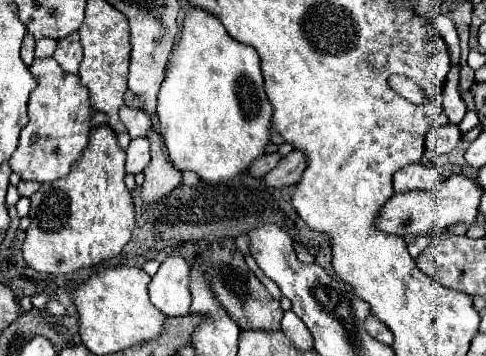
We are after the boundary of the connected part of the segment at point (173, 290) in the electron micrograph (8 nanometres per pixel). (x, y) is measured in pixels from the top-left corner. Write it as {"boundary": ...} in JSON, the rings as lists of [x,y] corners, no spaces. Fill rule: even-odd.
{"boundary":[[[184,257],[166,259],[158,273],[152,277],[150,301],[166,317],[180,317],[190,313],[190,291],[188,291],[188,263]]]}

